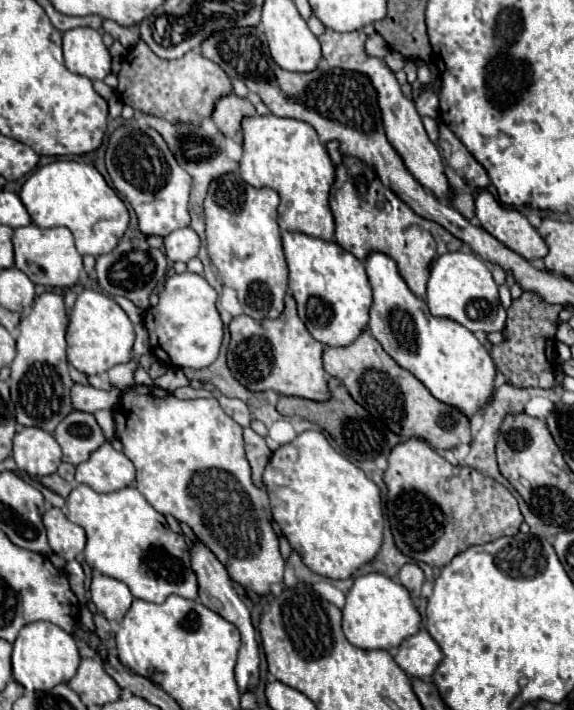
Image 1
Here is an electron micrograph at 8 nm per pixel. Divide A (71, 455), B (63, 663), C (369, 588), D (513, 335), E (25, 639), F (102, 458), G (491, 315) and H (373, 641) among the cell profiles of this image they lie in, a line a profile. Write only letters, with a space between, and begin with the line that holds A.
A
B E
C H
D
F
G

